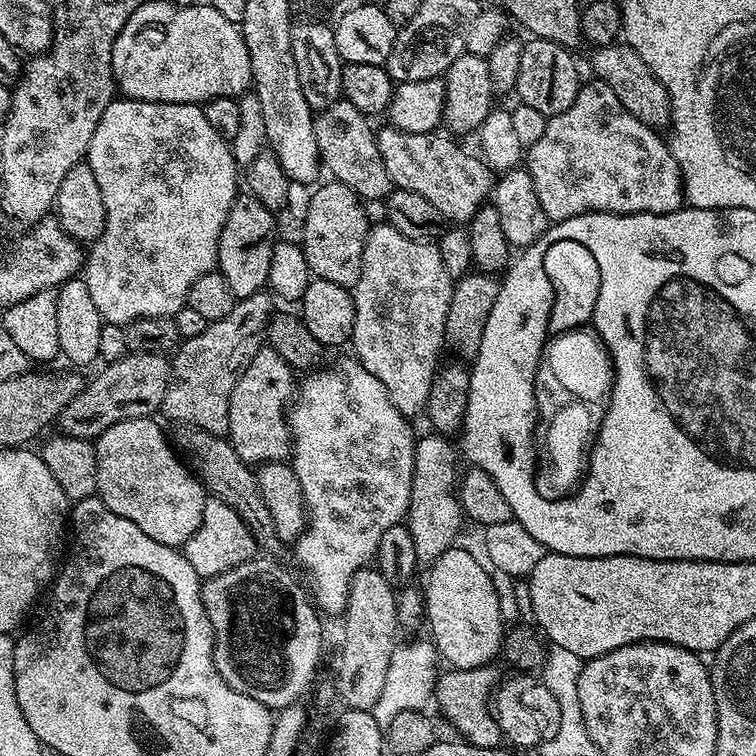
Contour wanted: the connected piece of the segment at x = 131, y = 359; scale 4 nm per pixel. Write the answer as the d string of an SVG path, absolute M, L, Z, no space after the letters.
M129 352L118 362L104 364L101 369L101 372L92 381L88 380L73 400L61 409L58 425L60 424L59 431L63 435L95 441L97 436L110 430L110 426L114 426L118 422L126 422L143 416L151 417L161 411L168 383L172 377L172 366L167 355L158 352Z

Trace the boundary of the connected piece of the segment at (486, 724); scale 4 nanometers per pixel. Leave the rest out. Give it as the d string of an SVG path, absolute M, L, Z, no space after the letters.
M487 666L476 669L458 669L452 668L441 671L436 677L434 704L440 707L440 712L446 719L452 723L452 728L457 737L461 741L473 744L474 746L482 746L483 748L495 748L501 743L500 723L496 720L494 711L494 687L492 683L496 680L495 667Z

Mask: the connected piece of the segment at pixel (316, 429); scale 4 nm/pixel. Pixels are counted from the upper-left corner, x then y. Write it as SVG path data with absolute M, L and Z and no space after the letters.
M349 358L349 360L338 361L333 368L326 367L320 366L309 371L299 381L298 391L288 409L288 429L292 432L290 463L294 474L298 474L298 482L302 486L302 494L304 495L304 506L310 517L306 524L306 531L294 541L294 548L296 548L297 562L308 571L308 576L312 579L310 592L319 611L324 614L329 612L330 615L339 617L347 610L351 580L358 571L369 567L370 561L378 550L378 542L382 542L382 534L386 534L386 530L390 530L390 526L401 523L408 515L417 437L412 436L412 428L408 425L411 424L409 417L404 416L398 410L398 406L394 406L394 402L390 402L390 394L386 394L386 386L382 386L382 382L378 382L378 378L374 378L374 374L370 374L370 370L366 370L366 366L362 366L359 360Z

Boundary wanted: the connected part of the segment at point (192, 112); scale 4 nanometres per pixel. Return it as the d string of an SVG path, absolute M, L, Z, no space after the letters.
M113 98L106 106L106 110L102 111L102 116L94 129L87 150L86 162L90 170L94 170L94 179L98 181L98 186L102 186L102 202L106 202L106 226L100 237L87 249L82 269L82 278L90 289L94 306L98 306L98 314L106 324L121 326L142 318L175 317L176 312L187 305L190 286L194 286L194 282L198 282L202 274L213 271L217 267L216 255L222 226L226 226L226 214L230 214L230 206L238 195L238 189L236 189L238 165L232 156L231 143L225 140L222 134L218 134L214 126L210 126L201 105Z

